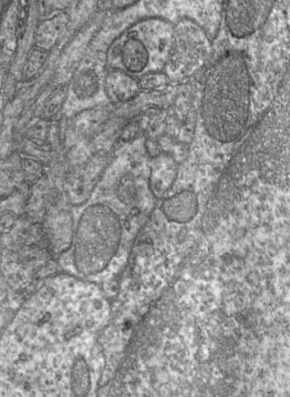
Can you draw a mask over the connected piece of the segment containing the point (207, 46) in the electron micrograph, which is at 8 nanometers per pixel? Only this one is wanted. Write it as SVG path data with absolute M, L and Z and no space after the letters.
M184 18L175 23L174 45L163 68L170 83L188 82L212 53L211 39L195 21Z

